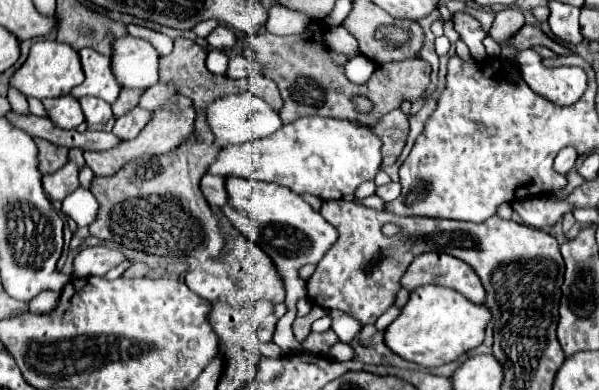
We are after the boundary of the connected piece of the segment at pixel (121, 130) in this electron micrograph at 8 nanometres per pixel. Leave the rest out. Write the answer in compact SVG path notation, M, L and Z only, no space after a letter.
M134 108L128 114L116 118L116 124L112 128L112 132L116 136L120 136L122 140L130 140L134 136L138 136L138 132L152 120L152 112L146 112L142 108Z

